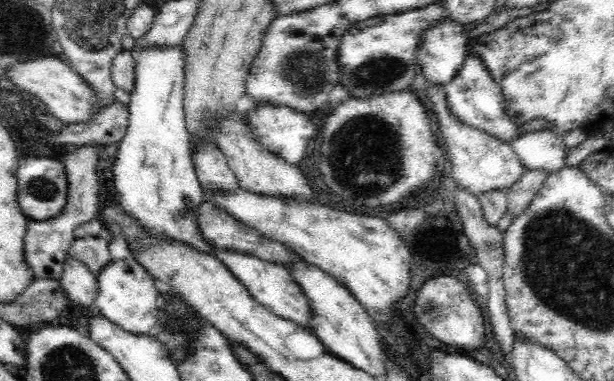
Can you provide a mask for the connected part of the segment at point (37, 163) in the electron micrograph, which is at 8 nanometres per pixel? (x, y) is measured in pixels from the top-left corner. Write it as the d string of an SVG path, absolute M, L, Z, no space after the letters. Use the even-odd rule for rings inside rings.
M24 155L16 169L16 199L21 212L32 222L44 221L60 213L66 203L66 174L60 158Z

